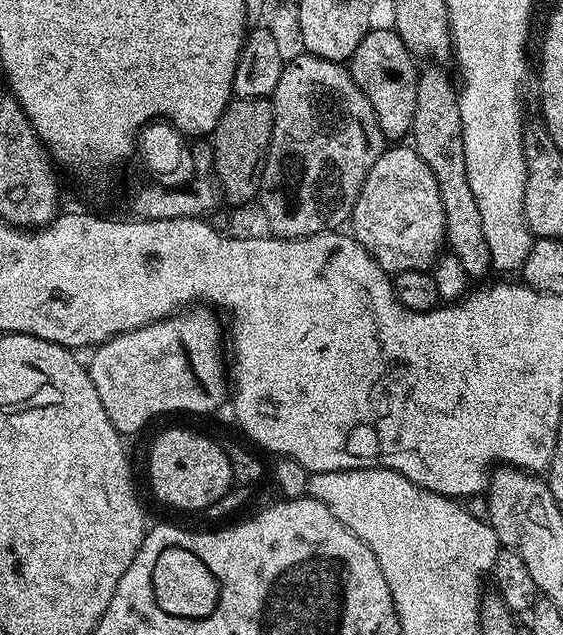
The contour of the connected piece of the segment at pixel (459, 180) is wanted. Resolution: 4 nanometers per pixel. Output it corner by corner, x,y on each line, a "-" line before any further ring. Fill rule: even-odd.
426,63
418,70
416,115
410,128
414,137
412,148
420,155
420,159
424,159
424,163
428,163
432,175
436,175
440,201
444,203
446,245
449,252
460,259
460,267
464,267
471,279
482,279
478,277
492,269
487,236
484,235
483,217
476,207
475,196
468,185
467,169
464,167
464,135
456,81
442,69
445,68
441,64

